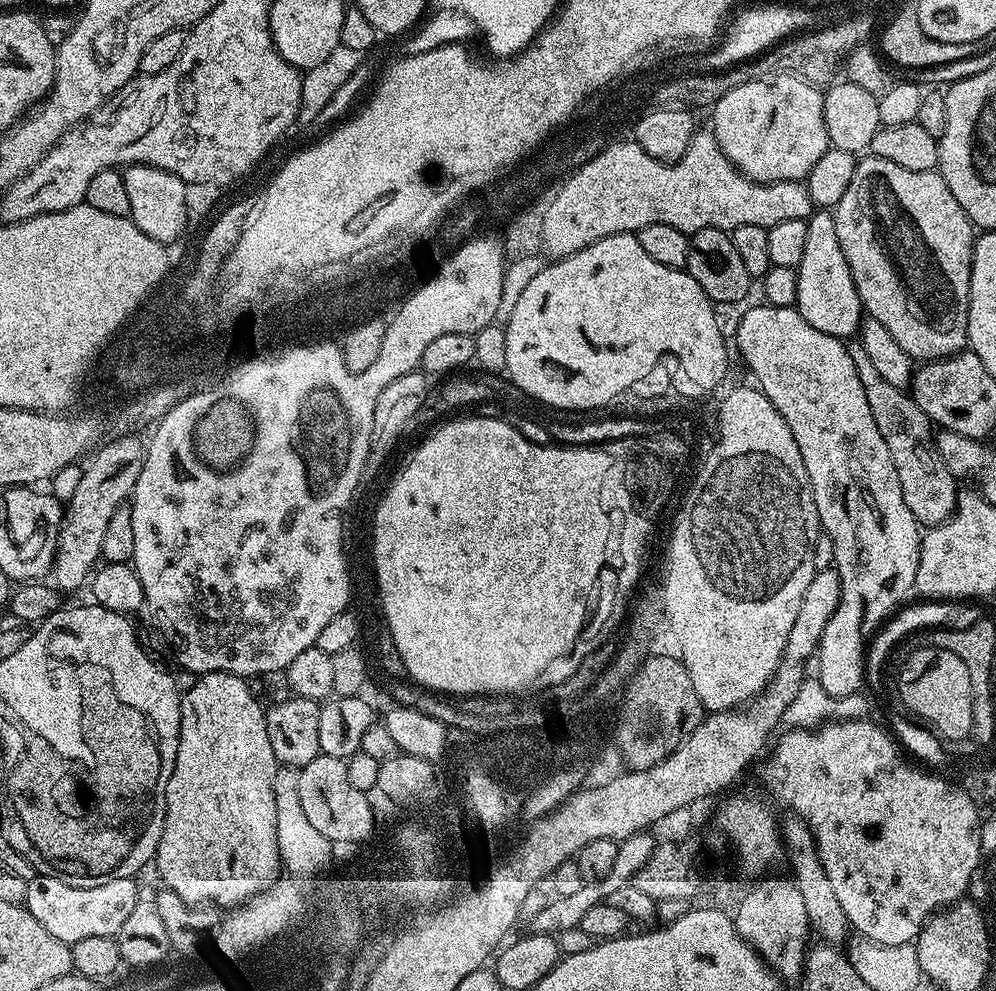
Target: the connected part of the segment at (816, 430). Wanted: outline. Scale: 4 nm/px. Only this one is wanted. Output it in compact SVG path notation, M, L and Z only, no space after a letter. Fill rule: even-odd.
M763 302L757 303L757 308L752 308L744 317L740 320L740 325L736 328L736 344L740 347L740 356L748 363L750 371L756 375L755 383L758 385L761 392L763 392L766 398L770 398L770 402L774 406L774 410L778 410L782 414L782 418L786 422L786 426L790 426L790 434L794 434L794 442L798 442L798 450L802 453L802 462L806 462L806 474L808 475L808 481L812 487L812 493L814 494L814 506L818 510L818 518L820 519L820 527L823 535L829 536L834 542L834 567L838 578L840 579L840 601L838 602L838 610L834 610L834 614L830 618L830 622L826 626L826 630L822 634L820 639L820 646L818 649L818 661L820 660L820 673L818 673L818 679L820 685L826 689L830 696L849 696L855 692L860 692L862 685L865 683L865 652L868 650L869 641L876 635L878 629L885 621L891 619L894 613L907 601L907 596L913 595L916 586L916 575L918 574L918 558L920 557L920 541L922 539L922 525L916 521L914 514L910 514L910 506L906 506L906 498L902 498L902 486L898 482L898 470L894 470L894 462L890 458L890 450L886 450L886 442L882 438L882 434L878 430L878 425L874 422L874 414L870 414L870 406L866 402L866 390L862 386L862 378L858 378L858 370L854 366L854 358L850 358L848 353L848 344L845 343L841 337L831 336L830 334L822 334L822 330L814 330L814 326L810 326L810 322L806 322L806 318L802 318L802 314L797 312L795 307L790 308L776 308L773 304L766 304Z

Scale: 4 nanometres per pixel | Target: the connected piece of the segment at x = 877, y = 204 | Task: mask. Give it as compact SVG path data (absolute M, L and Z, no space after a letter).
M865 155L857 159L854 178L832 217L865 313L882 322L913 361L943 360L968 348L970 270L977 233L939 171L905 170L886 158Z

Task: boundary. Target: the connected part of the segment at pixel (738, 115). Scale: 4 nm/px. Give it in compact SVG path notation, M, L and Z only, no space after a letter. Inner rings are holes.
M783 74L757 78L734 86L710 109L710 131L716 135L722 154L742 175L759 184L779 180L803 181L830 147L824 121L824 92Z

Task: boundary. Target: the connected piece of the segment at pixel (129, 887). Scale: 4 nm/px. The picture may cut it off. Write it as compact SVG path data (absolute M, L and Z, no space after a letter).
M33 875L28 881L24 904L42 926L46 926L46 934L58 938L58 942L72 945L82 942L82 938L113 938L120 935L122 922L130 918L136 901L141 899L142 892L136 889L136 880L131 876L114 878L110 882L102 882L102 886L89 888L72 888L67 880L55 875Z

